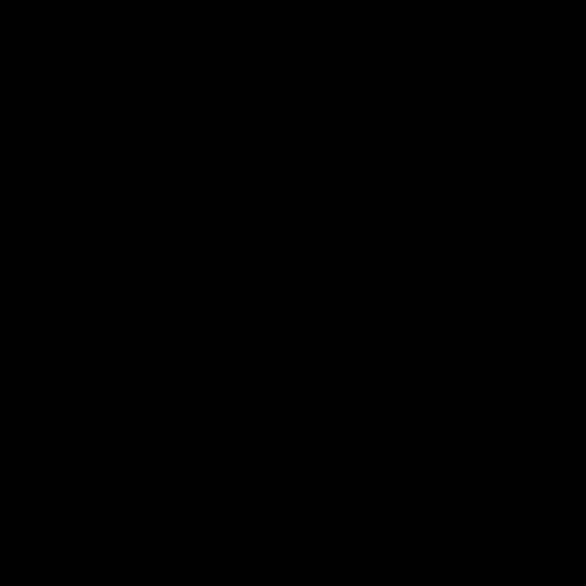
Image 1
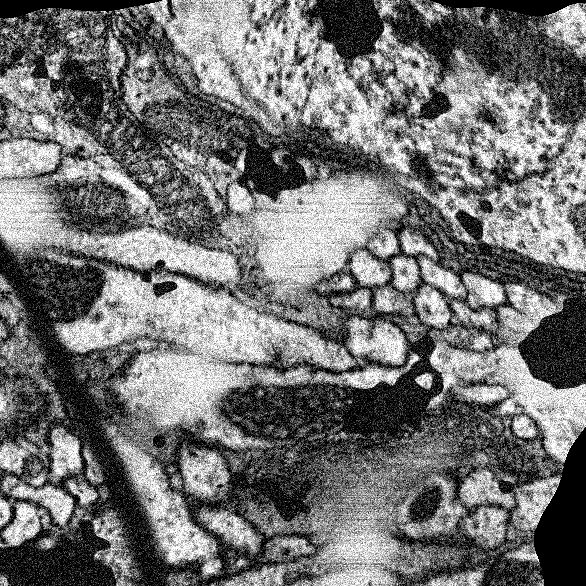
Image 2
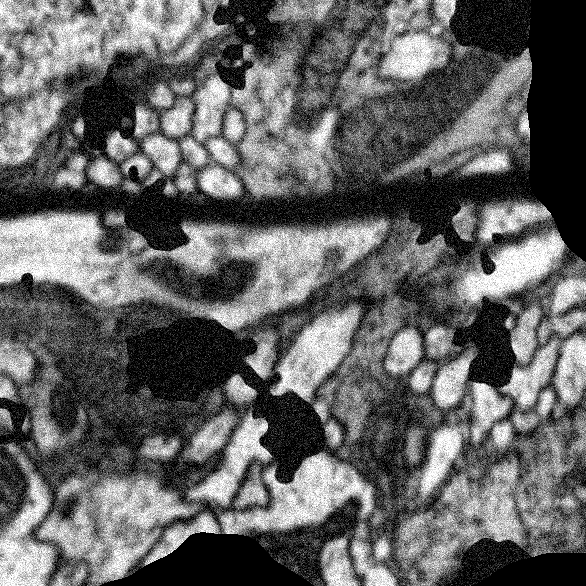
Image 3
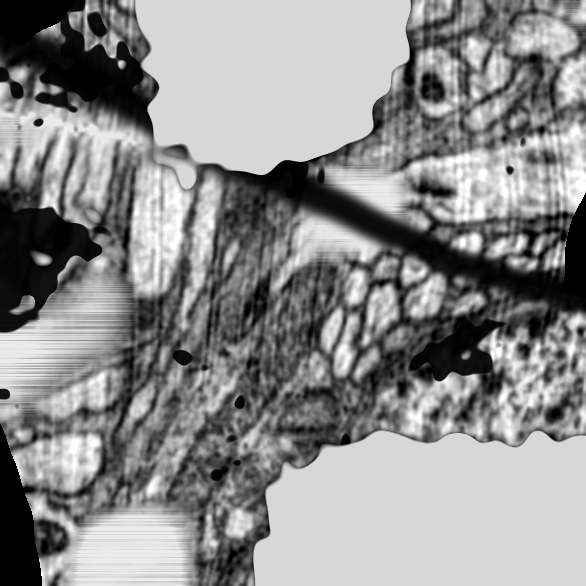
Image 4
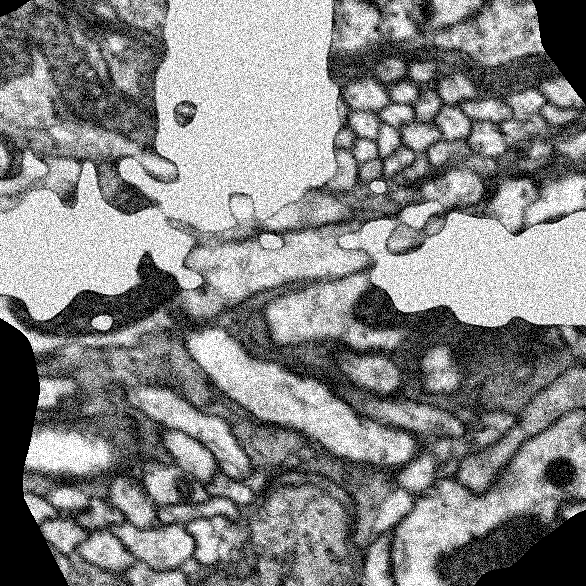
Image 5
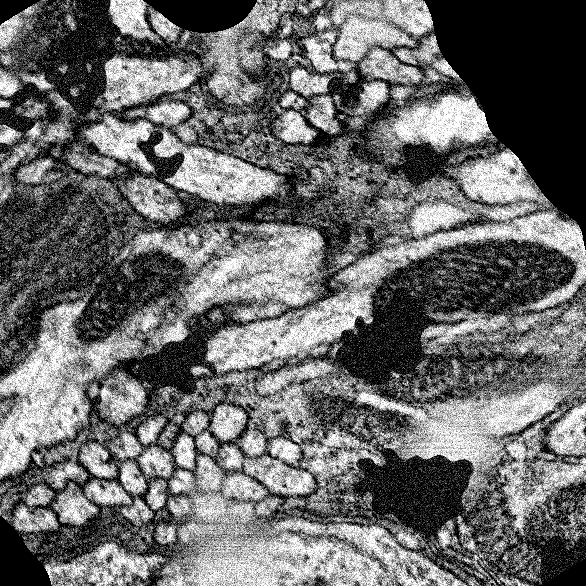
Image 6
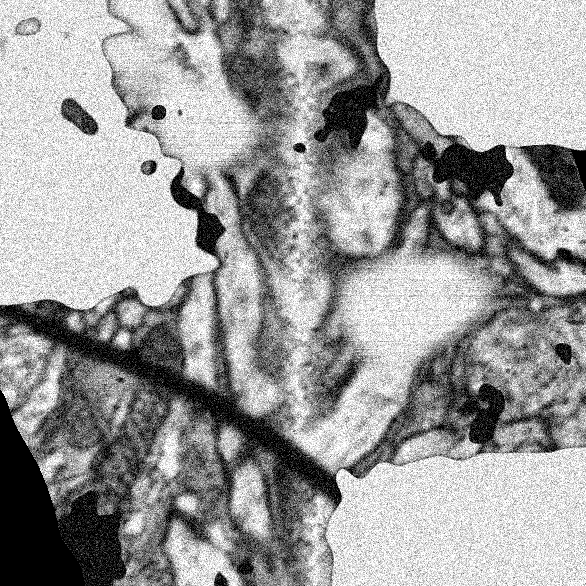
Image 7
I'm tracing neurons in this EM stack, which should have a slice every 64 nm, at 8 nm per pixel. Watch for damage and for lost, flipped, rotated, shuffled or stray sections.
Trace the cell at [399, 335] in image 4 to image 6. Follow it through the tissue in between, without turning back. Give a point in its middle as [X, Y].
[243, 513]

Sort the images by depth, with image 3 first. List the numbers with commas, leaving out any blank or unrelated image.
3, 6, 2, 5, 7, 4

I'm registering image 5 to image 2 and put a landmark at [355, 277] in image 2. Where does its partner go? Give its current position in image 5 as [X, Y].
[406, 147]

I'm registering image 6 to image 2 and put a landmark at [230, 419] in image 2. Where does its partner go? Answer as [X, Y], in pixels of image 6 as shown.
[170, 257]

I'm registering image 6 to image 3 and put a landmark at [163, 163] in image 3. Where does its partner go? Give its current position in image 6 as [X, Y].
[207, 469]

